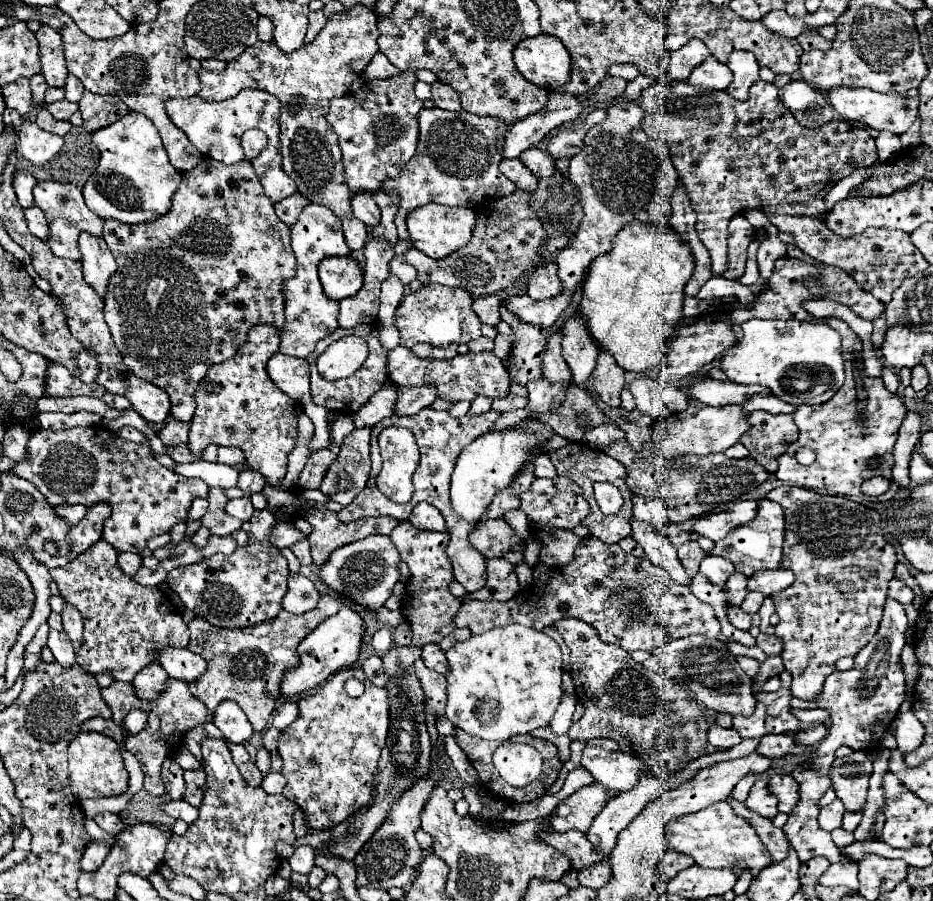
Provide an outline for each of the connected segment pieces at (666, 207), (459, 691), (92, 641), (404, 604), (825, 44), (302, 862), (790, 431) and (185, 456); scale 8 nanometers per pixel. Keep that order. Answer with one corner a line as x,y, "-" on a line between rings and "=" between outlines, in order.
617,102
607,108
605,122
593,126
583,140
583,148
569,162
567,176
581,194
583,218
575,236
557,254
557,274
561,276
563,290
557,298
533,300
525,296
511,296
505,304
523,322
549,328
557,322
559,314
569,306
577,284
583,280
589,264
611,250
611,242
617,232
633,220
653,224
657,228
669,226
671,196
677,188
677,172
671,162
669,148
655,138
649,138
641,130
645,110
637,102
=
507,624
501,628
487,630
485,634
471,636
465,642
455,642
447,652
449,672
447,678
447,706
445,716
455,728
465,730
471,736
483,740
509,740
517,734
529,734
535,728
549,726
553,714
561,702
561,648
541,630
533,630
521,624
=
99,540
67,566
53,568
51,576
61,596
83,614
85,630
83,644
77,650
77,664
89,674
109,672
115,680
131,682
147,664
159,662
159,650
163,646
171,644
173,648
185,648
189,644
189,630
177,614
179,610
159,588
139,586
123,574
117,556
119,552
113,546
=
407,520
401,522
393,534
389,534
393,546
397,548
403,562
407,562
411,570
411,578
405,584
405,596
401,600
401,612
409,622
411,644
425,646
431,642
441,642
455,630
455,614
461,608
461,600
449,592
449,584
453,582
453,568
445,554
449,534
447,532
427,532
413,528
=
811,30
811,32
805,32
805,34
801,34
799,38
797,38
797,42
803,46
803,50
805,52
809,52
809,50
829,50
829,46
831,46
831,42
829,40
825,40
817,30
=
299,846
293,856
289,858
289,864
293,868
293,872
299,872
299,874
309,874
311,868
315,866
313,862
313,848
311,846
=
751,412
747,416
749,424
751,424
751,430
741,438
741,444
749,450
749,456
755,458
757,462
761,462
761,466
767,470
767,472
775,472
777,470
777,458
781,454
785,454
785,450
797,440
799,436
799,430
793,422
793,416
791,414
769,414
769,412
=
171,446
171,448
165,448
165,454
169,458
173,458
175,462
193,462
195,458
189,454
189,448
187,446

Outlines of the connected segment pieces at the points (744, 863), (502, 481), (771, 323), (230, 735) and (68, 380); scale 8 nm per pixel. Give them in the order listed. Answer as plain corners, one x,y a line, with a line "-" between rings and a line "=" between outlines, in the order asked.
717,802
701,812
673,820
667,830
667,840
669,848
691,856
701,868
735,868
737,876
749,870
751,876
757,878
757,874
771,864
769,852
761,844
753,826
739,818
729,802
=
529,422
527,430
511,428
503,434
487,432
485,436
475,438
459,454
453,476
451,476
453,510
471,524
479,522
487,514
487,508
489,508
493,496
497,494
497,490
507,488
515,480
515,474
521,470
521,466
531,458
531,448
537,448
539,452
543,452
543,442
551,436
553,436
553,430
547,424
=
747,320
741,324
743,340
727,350
721,368
731,382
761,384
795,406
823,404
843,386
845,370
841,338
823,320
=
225,700
217,706
215,710
215,720
213,724
225,734
225,738
233,744
243,744
245,740
251,738
253,726
247,720
245,712
241,706
237,706
233,700
=
49,364
47,370
47,394
49,396
95,396
101,398
105,394
105,390
97,384
83,384
77,378
73,378
69,374
69,370
65,370
65,366
57,366
57,364

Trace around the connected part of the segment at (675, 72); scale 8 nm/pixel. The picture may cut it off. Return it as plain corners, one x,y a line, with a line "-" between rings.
689,40
679,50
671,52
669,76
673,80
687,80
697,64
701,64
709,56
707,46
701,40

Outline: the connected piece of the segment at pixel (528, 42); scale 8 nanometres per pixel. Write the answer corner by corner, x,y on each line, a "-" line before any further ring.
555,36
525,38
515,46
513,60
525,80
549,92
569,82
571,56

